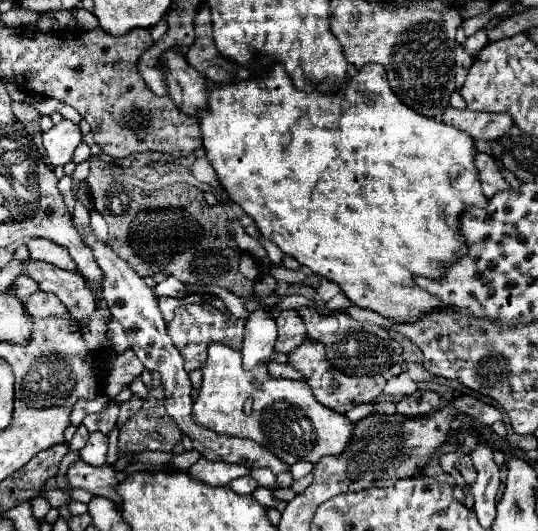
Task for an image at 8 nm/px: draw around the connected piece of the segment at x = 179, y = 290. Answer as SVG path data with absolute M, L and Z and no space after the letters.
M168 276L166 280L158 282L154 288L156 296L176 296L176 298L184 298L188 294L188 290L184 288L182 282L178 282L174 276Z

